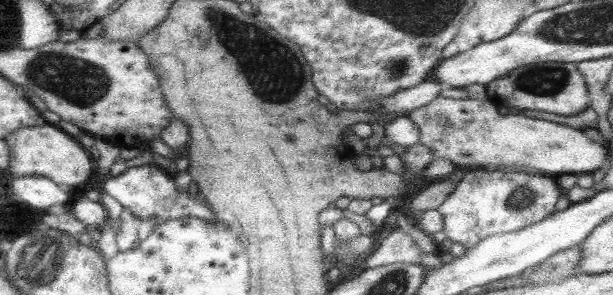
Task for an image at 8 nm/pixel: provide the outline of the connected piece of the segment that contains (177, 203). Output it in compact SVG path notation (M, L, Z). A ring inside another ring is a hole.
M147 164L126 168L122 173L109 177L102 186L102 193L112 196L122 208L126 208L132 217L140 221L153 219L155 225L170 220L170 218L196 218L210 223L215 220L210 205L197 192L178 191L174 185L173 173L163 171L155 164Z

